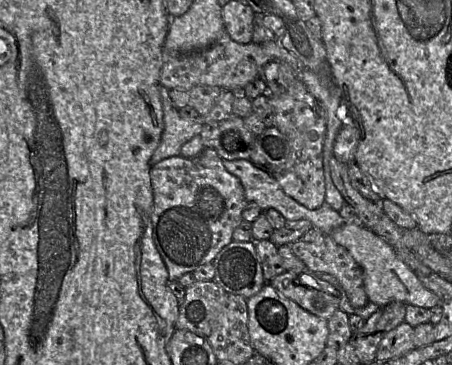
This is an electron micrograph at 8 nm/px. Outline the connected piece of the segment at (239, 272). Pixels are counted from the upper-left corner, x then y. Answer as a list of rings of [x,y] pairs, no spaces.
[[[232,241],[213,261],[216,281],[226,291],[246,299],[267,283],[255,241]]]

